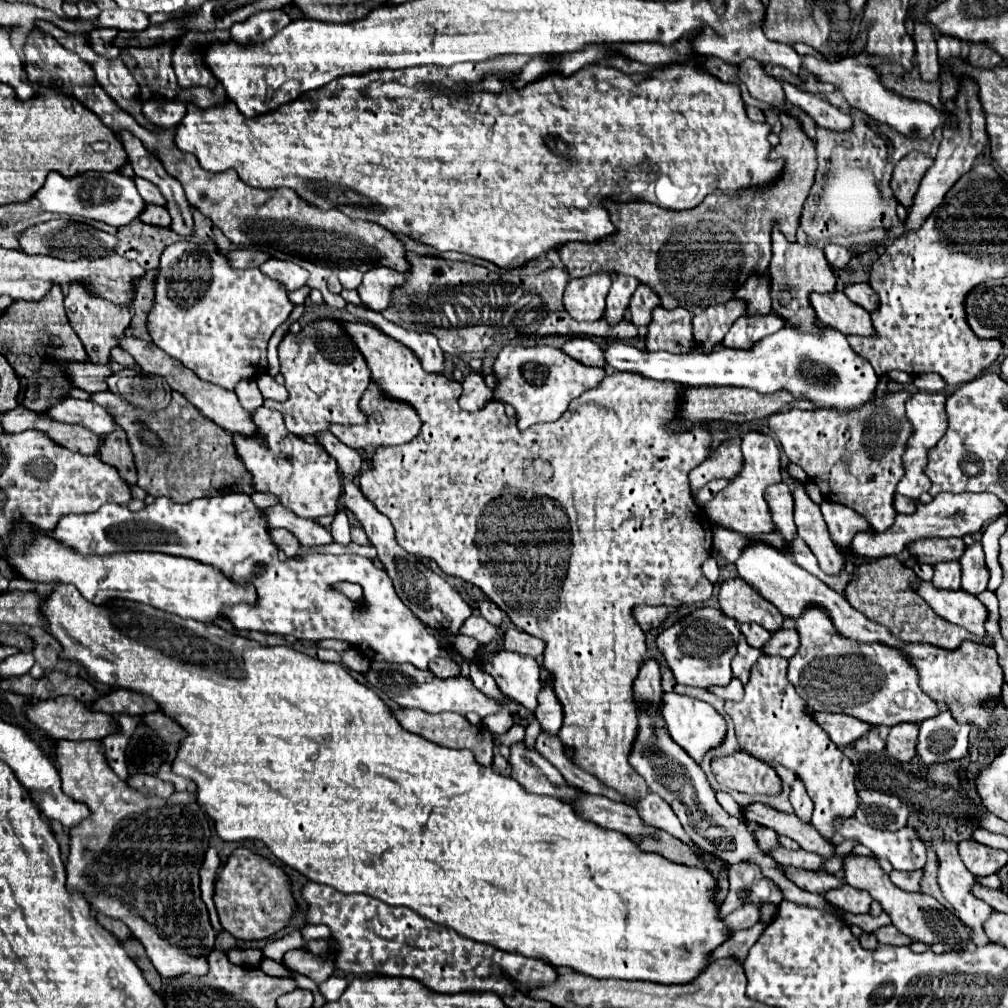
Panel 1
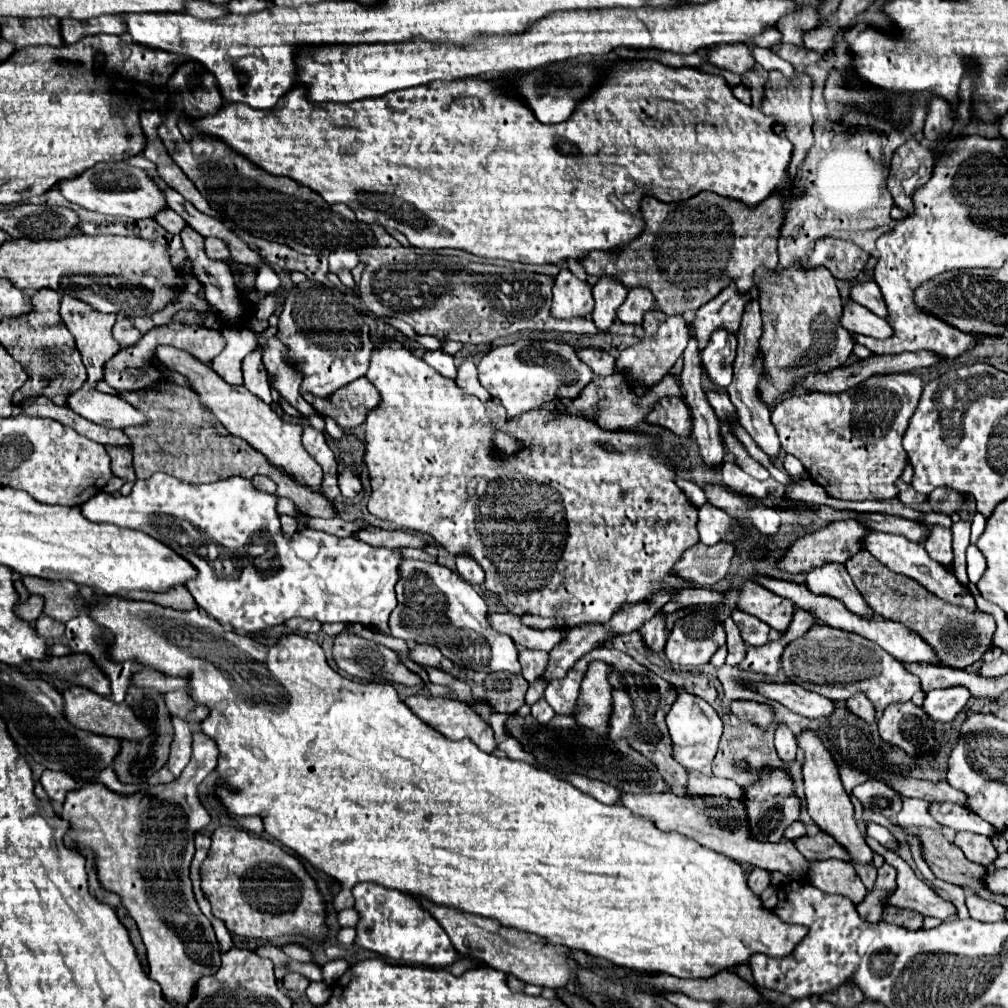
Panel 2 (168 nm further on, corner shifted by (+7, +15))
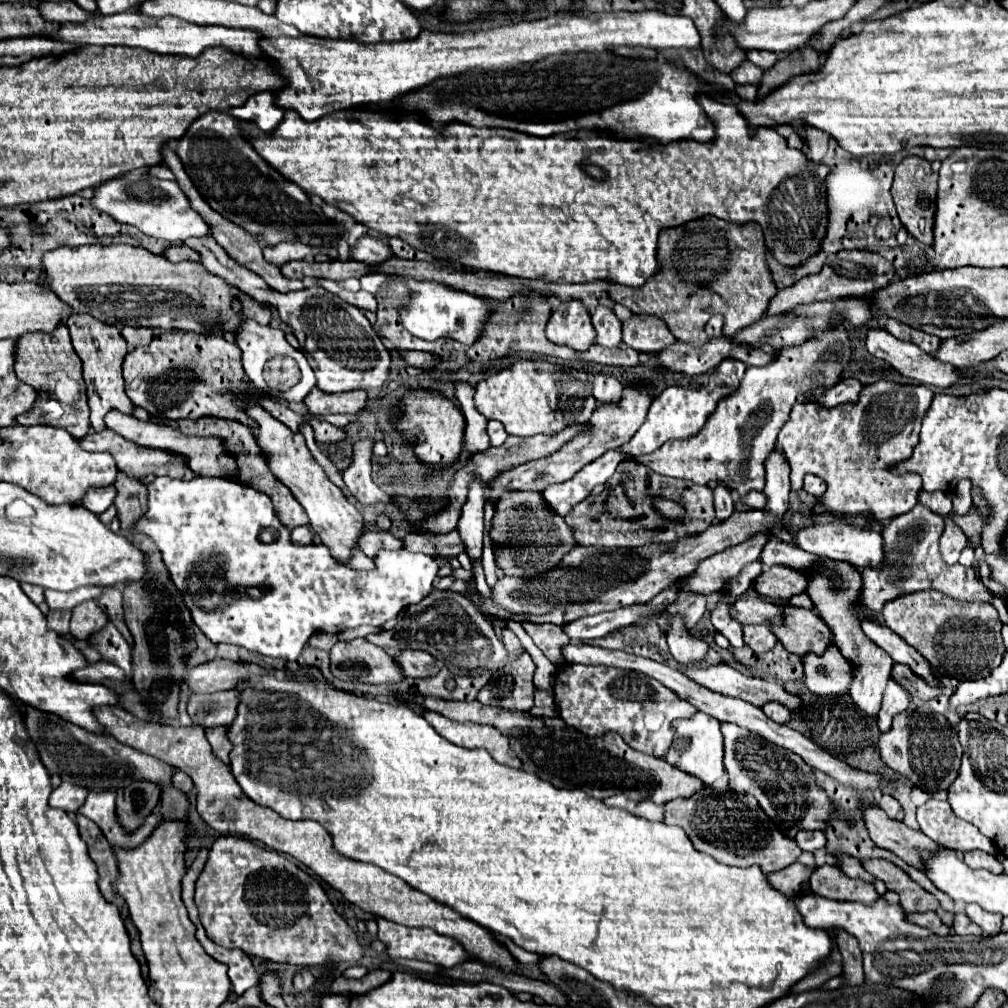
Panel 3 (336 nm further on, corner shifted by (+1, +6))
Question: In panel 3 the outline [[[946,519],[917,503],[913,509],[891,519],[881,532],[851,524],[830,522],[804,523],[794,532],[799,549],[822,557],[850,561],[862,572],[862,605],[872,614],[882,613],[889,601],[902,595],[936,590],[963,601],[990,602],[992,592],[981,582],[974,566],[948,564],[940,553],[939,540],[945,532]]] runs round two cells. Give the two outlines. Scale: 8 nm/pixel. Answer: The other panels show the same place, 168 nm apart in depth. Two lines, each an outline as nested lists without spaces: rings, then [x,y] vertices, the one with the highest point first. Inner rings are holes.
[[[918,502],[909,512],[898,515],[881,527],[883,561],[876,567],[861,570],[861,602],[866,610],[872,614],[880,614],[889,601],[925,590],[936,590],[963,601],[990,602],[993,593],[981,582],[974,566],[964,566],[959,562],[948,564],[943,560],[939,540],[945,532],[945,521],[942,515]]]
[[[813,522],[802,524],[793,529],[793,532],[795,535],[793,544],[799,549],[822,557],[850,561],[860,571],[866,567],[876,567],[883,561],[881,533],[871,530],[871,528],[853,527],[848,523]]]

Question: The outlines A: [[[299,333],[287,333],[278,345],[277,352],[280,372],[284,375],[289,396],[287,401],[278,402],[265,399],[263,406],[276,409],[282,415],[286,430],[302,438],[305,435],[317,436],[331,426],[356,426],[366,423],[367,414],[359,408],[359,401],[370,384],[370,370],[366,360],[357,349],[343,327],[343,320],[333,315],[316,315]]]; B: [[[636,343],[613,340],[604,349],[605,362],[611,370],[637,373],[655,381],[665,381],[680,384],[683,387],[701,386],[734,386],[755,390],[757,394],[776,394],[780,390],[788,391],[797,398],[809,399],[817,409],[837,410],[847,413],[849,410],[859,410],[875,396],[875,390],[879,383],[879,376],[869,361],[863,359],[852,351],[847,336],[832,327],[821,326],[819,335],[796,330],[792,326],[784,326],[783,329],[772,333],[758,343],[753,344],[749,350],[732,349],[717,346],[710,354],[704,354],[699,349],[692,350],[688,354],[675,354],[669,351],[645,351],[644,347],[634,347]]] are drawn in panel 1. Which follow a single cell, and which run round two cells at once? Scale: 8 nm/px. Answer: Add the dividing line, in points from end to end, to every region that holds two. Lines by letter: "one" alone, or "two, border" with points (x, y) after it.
A: one
B: one

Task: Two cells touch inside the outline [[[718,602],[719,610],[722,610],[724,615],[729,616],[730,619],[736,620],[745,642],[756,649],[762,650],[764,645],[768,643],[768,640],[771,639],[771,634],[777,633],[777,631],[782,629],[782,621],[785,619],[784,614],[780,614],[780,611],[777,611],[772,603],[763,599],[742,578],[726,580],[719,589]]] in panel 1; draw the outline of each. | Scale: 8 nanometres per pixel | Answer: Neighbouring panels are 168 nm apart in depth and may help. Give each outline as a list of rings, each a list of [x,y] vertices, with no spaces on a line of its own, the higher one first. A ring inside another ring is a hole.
[[[730,578],[719,589],[718,608],[730,619],[741,623],[758,623],[771,634],[782,629],[784,614],[745,583],[742,578]]]
[[[741,623],[739,624],[741,636],[749,646],[762,650],[764,645],[771,639],[771,633],[758,625],[758,623]]]

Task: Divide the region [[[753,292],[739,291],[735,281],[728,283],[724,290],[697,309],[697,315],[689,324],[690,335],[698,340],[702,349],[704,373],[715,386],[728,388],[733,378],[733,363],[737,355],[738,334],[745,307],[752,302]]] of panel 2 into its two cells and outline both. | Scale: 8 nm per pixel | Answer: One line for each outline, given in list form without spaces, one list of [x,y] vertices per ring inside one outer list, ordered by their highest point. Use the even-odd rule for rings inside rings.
[[[732,281],[709,303],[698,308],[697,315],[689,324],[689,330],[690,335],[698,340],[699,348],[706,348],[712,332],[717,328],[738,332],[745,307],[748,307],[753,297],[753,292],[739,291],[735,281]]]
[[[726,328],[712,332],[706,348],[702,349],[704,373],[715,386],[728,388],[733,378],[733,363],[737,355],[738,334]]]

